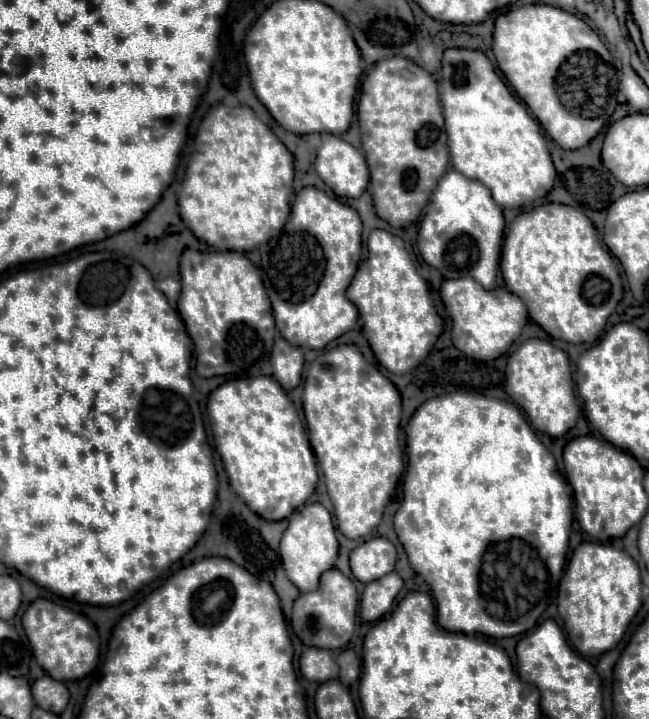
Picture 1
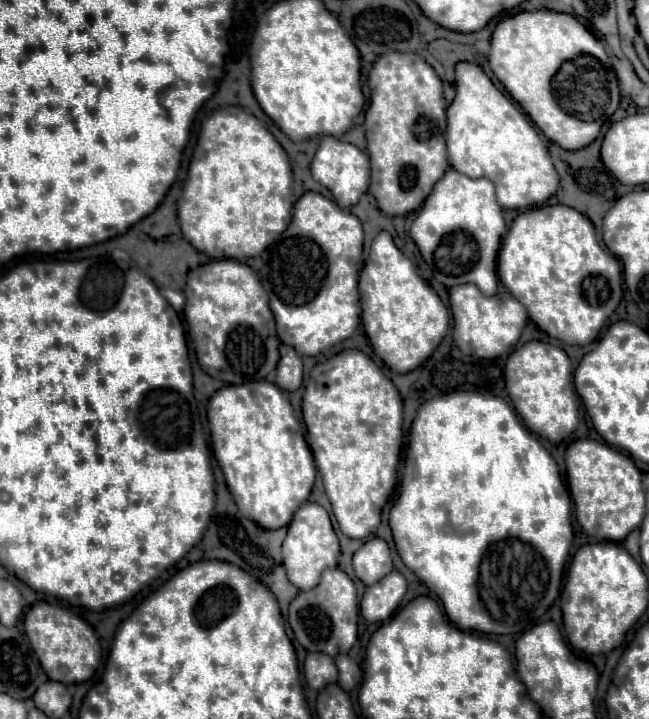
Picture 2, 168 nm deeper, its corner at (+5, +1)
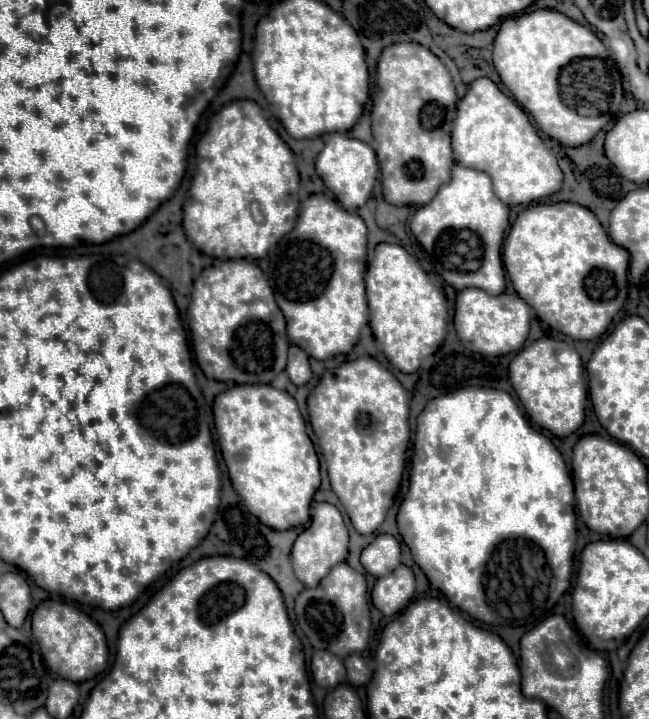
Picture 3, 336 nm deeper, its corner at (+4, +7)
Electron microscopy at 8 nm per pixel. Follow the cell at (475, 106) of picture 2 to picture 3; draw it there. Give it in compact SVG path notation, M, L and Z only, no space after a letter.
M476 78L456 106L452 124L452 150L456 162L482 170L492 178L494 192L508 206L530 204L560 190L562 170L538 136L526 112L512 102L490 78Z

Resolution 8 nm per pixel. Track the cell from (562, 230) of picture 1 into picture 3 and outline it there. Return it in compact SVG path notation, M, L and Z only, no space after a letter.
M574 202L534 204L520 212L504 240L502 260L518 296L534 308L544 324L574 340L594 340L604 334L614 314L628 298L628 250L614 244L598 218L588 208Z

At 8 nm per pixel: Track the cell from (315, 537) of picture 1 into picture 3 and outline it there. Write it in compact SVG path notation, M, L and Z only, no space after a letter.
M312 502L310 504L310 526L298 534L292 546L292 552L290 552L292 568L298 580L308 588L316 588L316 584L328 574L328 568L332 568L332 564L344 562L346 556L348 556L348 530L344 526L342 514L338 512L336 506L328 502Z

